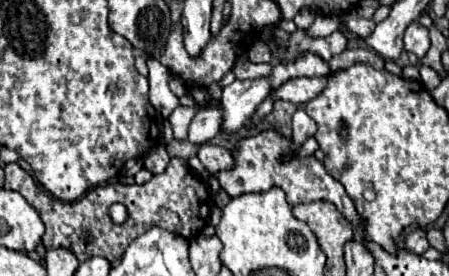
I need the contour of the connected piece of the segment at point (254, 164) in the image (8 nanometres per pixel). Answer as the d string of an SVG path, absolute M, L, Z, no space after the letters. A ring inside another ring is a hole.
M267 128L267 130L263 130L263 132L255 134L255 136L245 136L241 140L237 140L235 150L233 150L233 160L235 160L235 164L233 164L231 170L215 174L215 178L221 184L221 188L231 198L247 194L247 192L267 192L271 186L279 186L287 194L287 202L291 206L295 206L299 202L329 200L341 210L341 214L345 218L349 218L355 224L357 240L363 240L361 220L359 220L359 216L355 212L355 204L347 196L345 188L325 172L323 164L315 156L305 156L305 158L297 156L295 148L291 146L291 140L281 136L273 128ZM285 156L291 156L291 158L283 160Z

